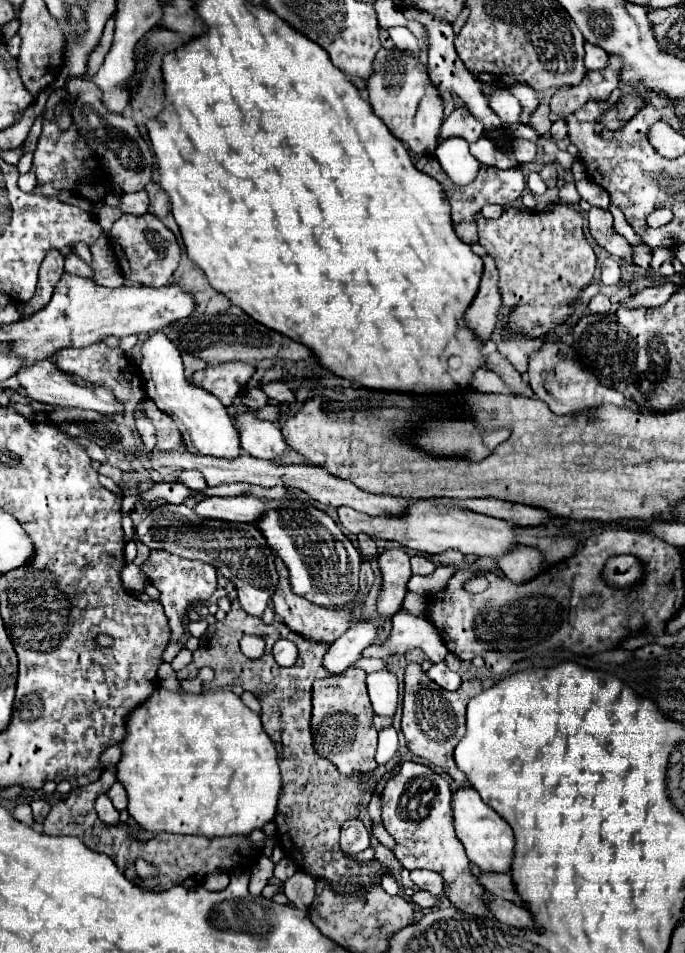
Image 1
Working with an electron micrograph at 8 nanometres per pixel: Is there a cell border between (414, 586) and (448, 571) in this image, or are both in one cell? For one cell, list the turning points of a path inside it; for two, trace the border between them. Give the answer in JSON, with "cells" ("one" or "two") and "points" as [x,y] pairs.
{"cells":"one","points":[[431,584]]}

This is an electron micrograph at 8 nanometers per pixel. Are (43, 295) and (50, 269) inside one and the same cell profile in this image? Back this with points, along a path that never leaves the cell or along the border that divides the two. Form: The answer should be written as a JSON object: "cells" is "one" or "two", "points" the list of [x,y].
{"cells":"one","points":[[44,294]]}

